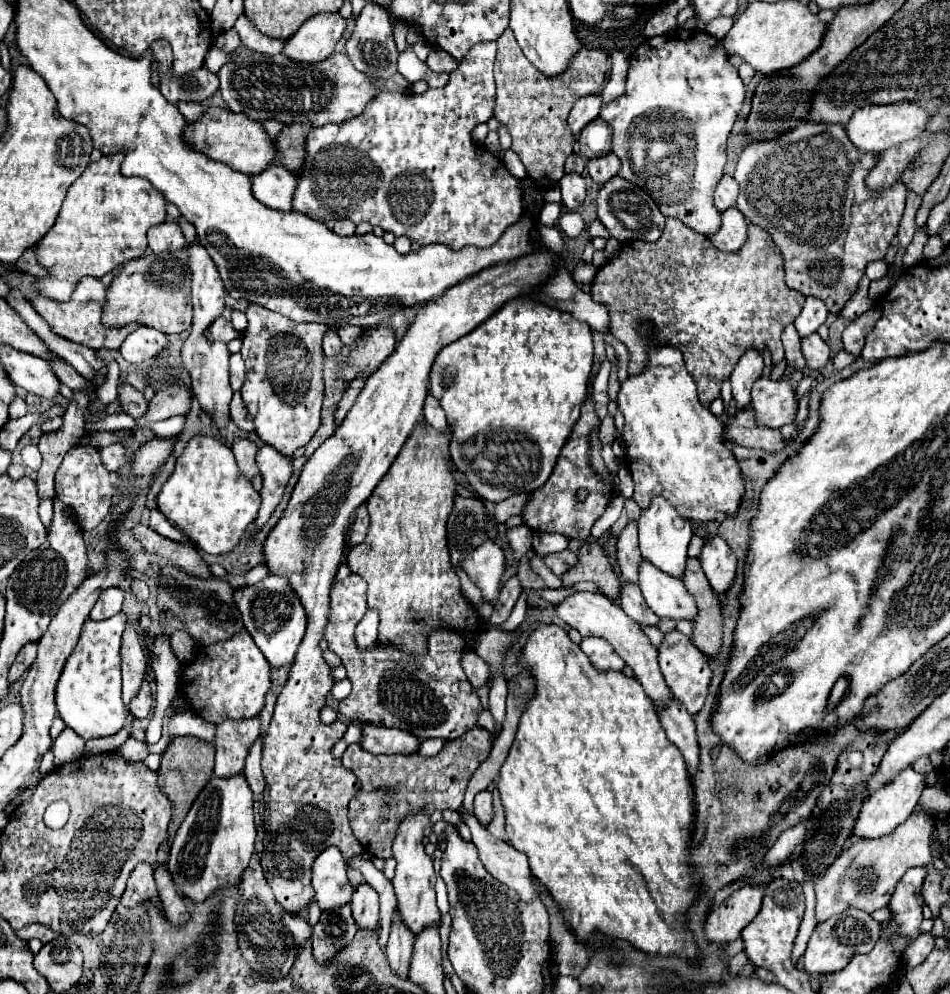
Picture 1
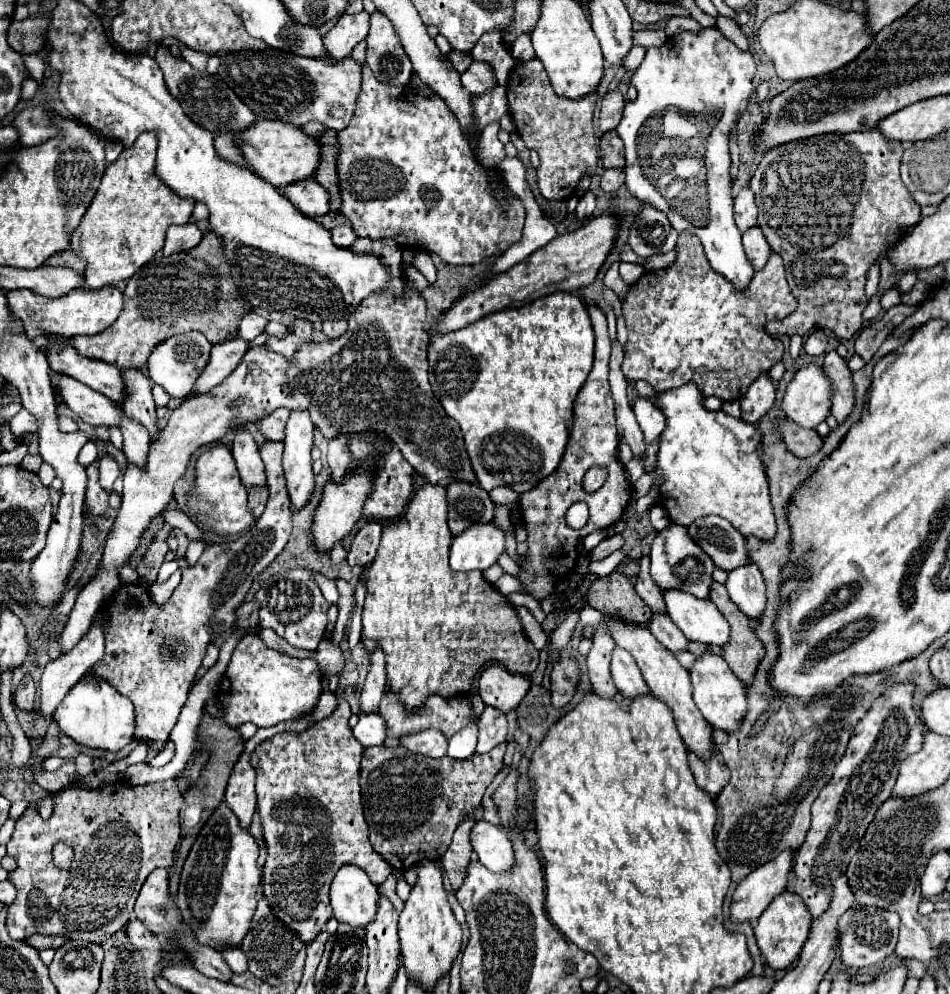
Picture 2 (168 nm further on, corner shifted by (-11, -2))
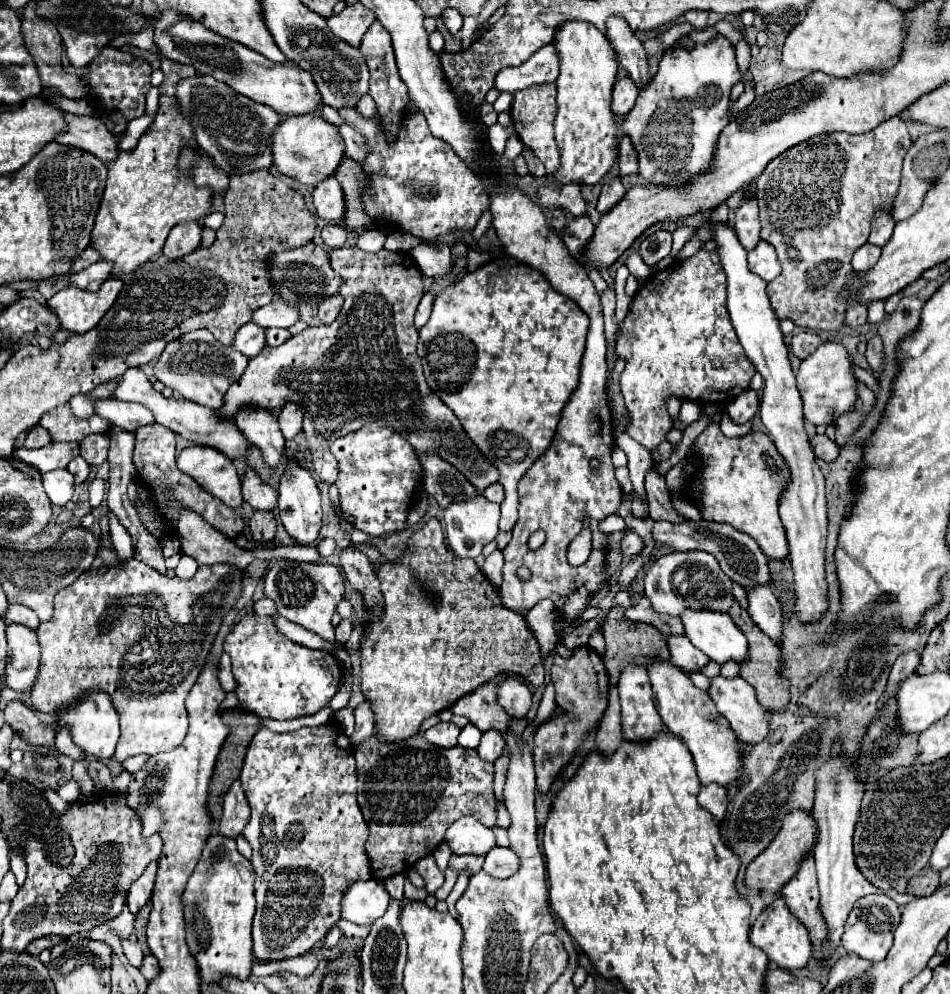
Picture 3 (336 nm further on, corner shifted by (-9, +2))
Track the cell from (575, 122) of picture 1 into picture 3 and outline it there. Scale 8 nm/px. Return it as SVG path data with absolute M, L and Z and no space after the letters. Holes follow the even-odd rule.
M622 77L616 81L612 89L612 113L614 115L626 115L638 97L638 89L630 77Z

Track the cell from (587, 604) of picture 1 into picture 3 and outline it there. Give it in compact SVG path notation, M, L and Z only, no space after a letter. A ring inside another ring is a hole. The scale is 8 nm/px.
M664 659L650 661L646 665L646 671L652 683L656 709L662 717L662 723L668 727L668 731L672 731L674 735L680 735L686 741L694 757L700 783L702 785L720 783L724 787L728 787L730 783L740 783L744 779L744 773L740 765L742 751L738 747L738 739L734 737L730 725L726 725L726 719L714 709L714 703L710 701L708 693L698 689L690 681L690 677L670 661L664 661Z

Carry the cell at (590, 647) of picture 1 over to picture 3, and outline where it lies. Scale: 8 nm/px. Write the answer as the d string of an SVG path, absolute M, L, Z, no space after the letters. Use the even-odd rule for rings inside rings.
M626 665L618 679L620 705L622 705L622 733L626 739L650 739L656 731L666 727L654 705L648 673L640 665Z

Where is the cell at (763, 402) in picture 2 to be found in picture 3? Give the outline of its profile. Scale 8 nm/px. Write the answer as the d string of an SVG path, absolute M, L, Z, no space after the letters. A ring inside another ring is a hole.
M746 389L746 393L738 395L726 405L726 411L734 423L746 423L758 413L758 407L760 407L758 393L754 389Z

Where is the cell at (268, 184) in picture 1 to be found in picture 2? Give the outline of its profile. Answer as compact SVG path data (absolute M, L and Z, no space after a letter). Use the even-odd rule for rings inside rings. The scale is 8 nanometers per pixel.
M314 179L288 185L286 189L282 189L282 193L292 205L296 205L308 217L322 217L330 213L328 191Z

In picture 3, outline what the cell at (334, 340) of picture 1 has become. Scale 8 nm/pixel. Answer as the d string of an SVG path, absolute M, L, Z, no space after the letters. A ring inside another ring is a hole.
M340 295L328 297L328 299L324 299L324 301L320 303L318 317L320 317L320 321L322 321L322 323L326 323L326 325L328 325L328 323L332 323L332 321L338 317L340 309L342 309L342 297L340 297Z

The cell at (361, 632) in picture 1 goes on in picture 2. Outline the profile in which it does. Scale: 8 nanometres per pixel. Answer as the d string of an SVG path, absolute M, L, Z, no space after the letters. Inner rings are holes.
M380 649L370 653L370 669L360 693L360 711L362 713L378 713L382 695L386 689L386 669L384 669L384 653Z

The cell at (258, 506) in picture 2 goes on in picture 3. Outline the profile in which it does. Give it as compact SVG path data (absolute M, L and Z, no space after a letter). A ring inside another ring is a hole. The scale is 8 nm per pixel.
M252 509L252 513L248 515L248 527L250 527L250 535L256 541L270 541L274 539L276 533L276 517L272 511L260 511L260 509Z

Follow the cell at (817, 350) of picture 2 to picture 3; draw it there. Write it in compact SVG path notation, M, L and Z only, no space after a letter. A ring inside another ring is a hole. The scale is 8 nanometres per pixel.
M796 331L796 333L792 335L790 349L792 349L792 353L794 353L796 357L804 359L804 357L808 357L810 353L814 353L814 349L818 349L820 343L822 343L822 339L820 339L816 333L812 333L812 331Z

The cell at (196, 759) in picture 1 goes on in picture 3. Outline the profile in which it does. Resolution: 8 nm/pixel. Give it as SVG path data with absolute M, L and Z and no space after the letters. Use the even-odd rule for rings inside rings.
M230 713L226 715L230 733L220 749L214 775L210 779L210 795L208 795L208 809L216 809L220 813L222 809L222 797L230 789L232 781L240 777L242 761L246 755L246 749L258 731L258 719L254 715L244 713Z

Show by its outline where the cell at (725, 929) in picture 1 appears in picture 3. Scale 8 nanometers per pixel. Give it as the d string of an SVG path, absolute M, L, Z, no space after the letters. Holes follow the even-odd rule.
M806 811L788 813L778 837L774 837L770 847L748 865L746 889L780 893L782 885L786 885L786 881L794 875L794 869L798 869L798 857L802 857L802 853L806 853L806 849L810 849L810 845L814 845L814 837L816 837L816 829L814 829L812 813L806 813Z

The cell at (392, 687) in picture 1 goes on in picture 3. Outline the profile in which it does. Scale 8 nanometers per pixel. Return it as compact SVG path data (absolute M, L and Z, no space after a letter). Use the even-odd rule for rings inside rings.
M496 729L484 731L482 741L480 741L480 745L478 745L478 755L480 755L484 761L496 761L496 759L500 757L502 749L504 749L502 733L498 733Z

